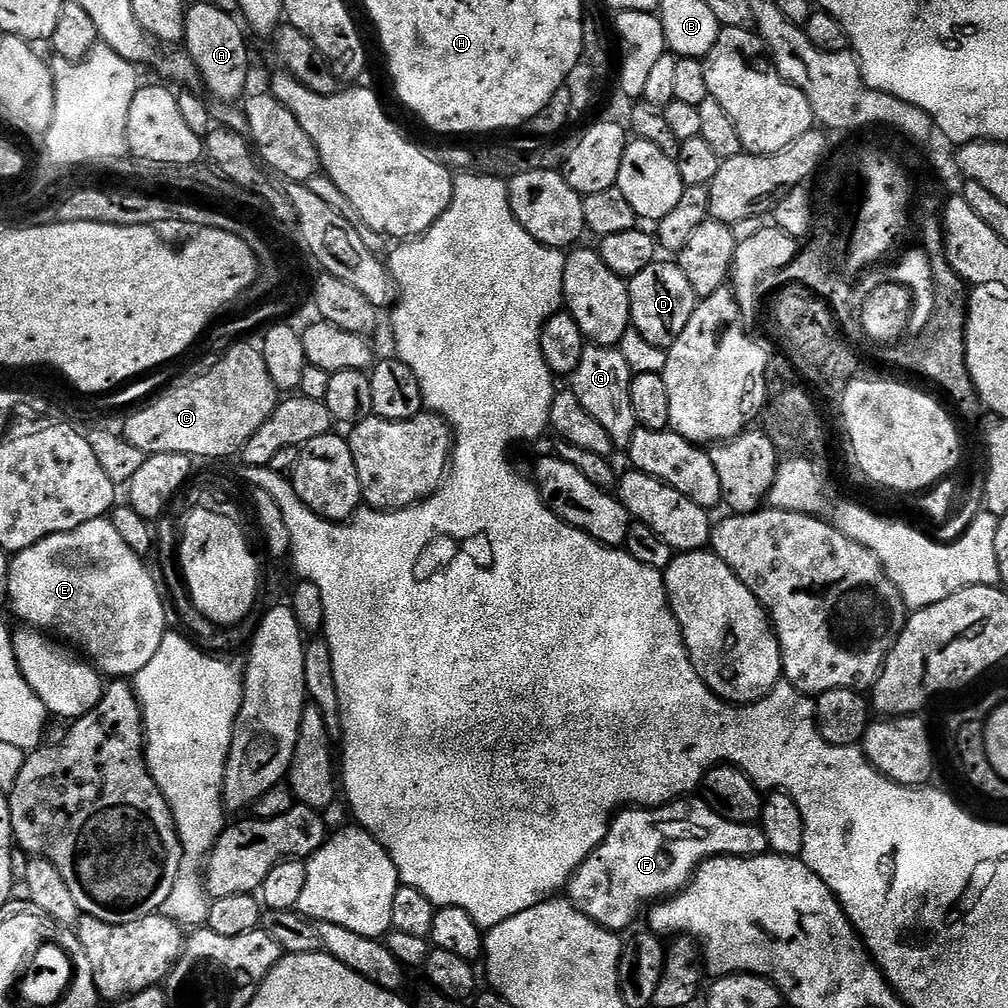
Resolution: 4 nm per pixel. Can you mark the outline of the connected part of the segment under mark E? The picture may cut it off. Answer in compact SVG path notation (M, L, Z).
M111 519L86 522L69 532L42 538L42 542L11 557L7 603L12 604L12 612L20 619L21 625L47 630L61 641L69 640L64 642L73 649L81 648L76 650L83 653L88 663L105 677L135 678L142 666L158 654L158 646L162 646L164 633L170 628L168 612L160 597L161 585L158 580L156 585L155 578L148 573L144 563L141 557L134 554L134 550L130 550L130 546L126 546L126 542L122 542Z

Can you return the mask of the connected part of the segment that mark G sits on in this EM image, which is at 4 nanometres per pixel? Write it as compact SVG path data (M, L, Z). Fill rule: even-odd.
M585 347L582 362L578 362L578 370L570 378L570 391L576 395L578 402L596 421L610 434L613 445L617 449L627 449L630 438L637 430L634 418L634 406L630 403L630 386L633 373L620 353L619 347L601 348Z

